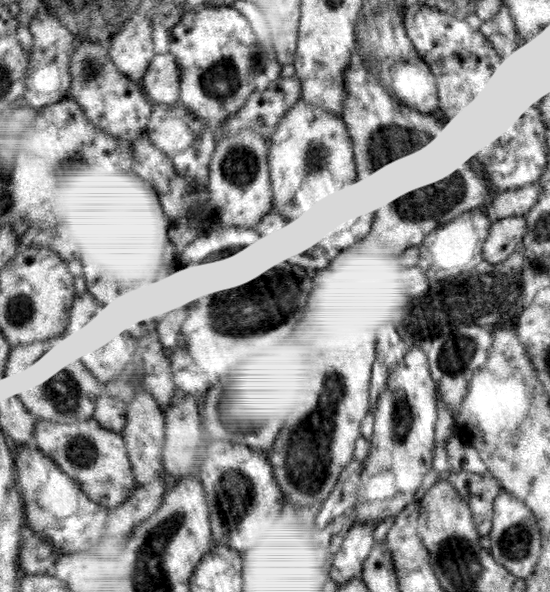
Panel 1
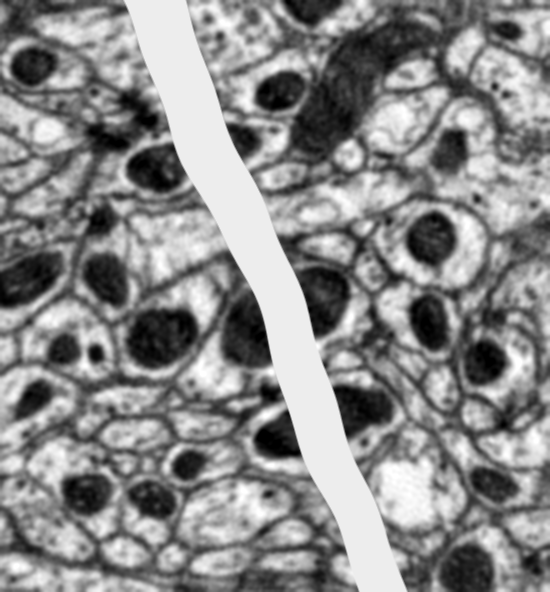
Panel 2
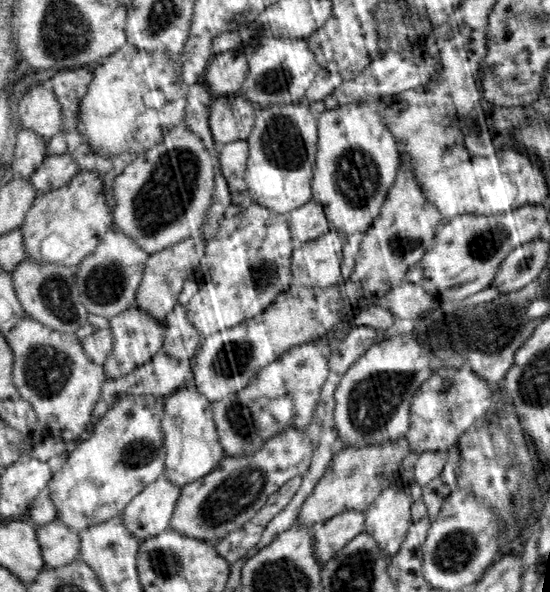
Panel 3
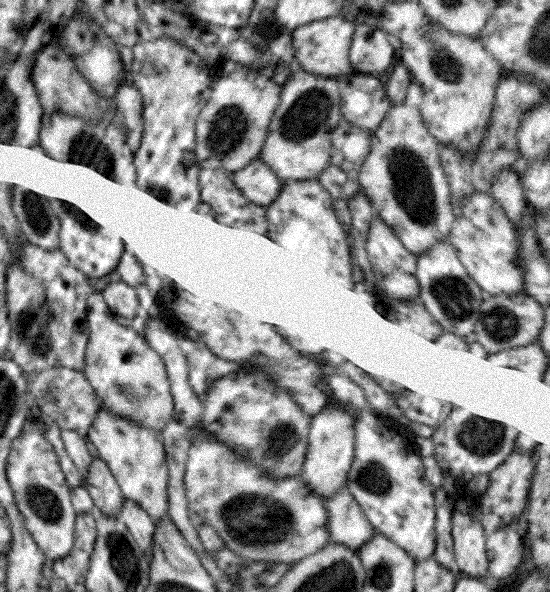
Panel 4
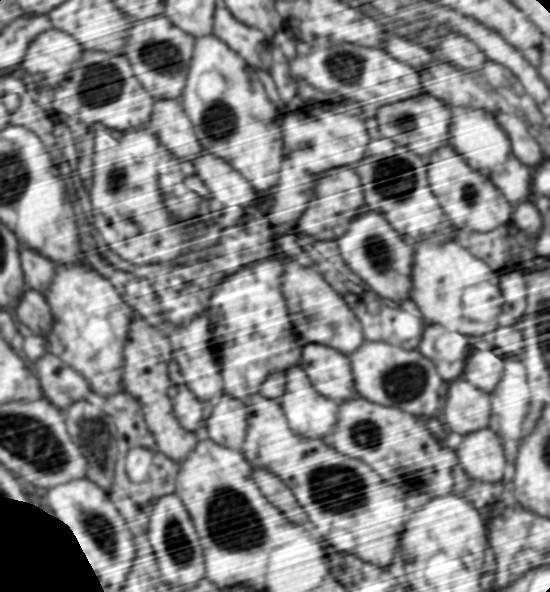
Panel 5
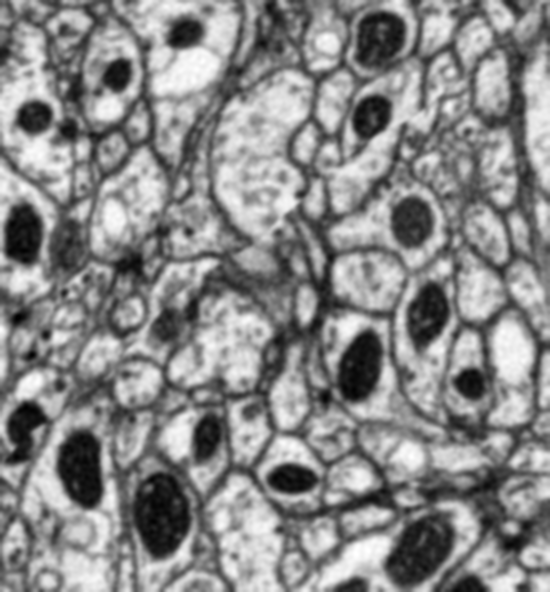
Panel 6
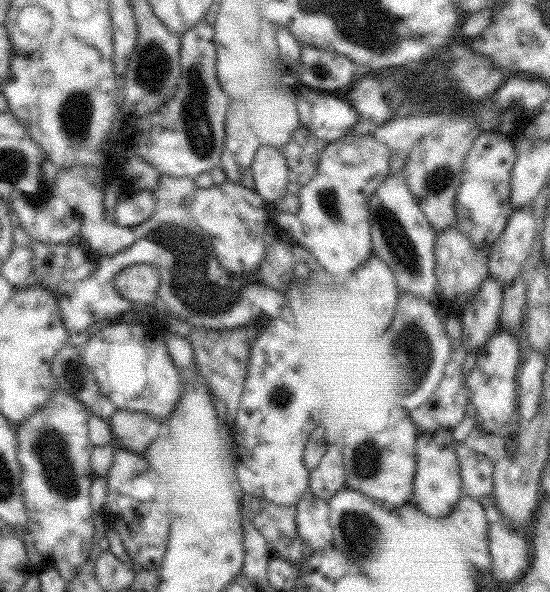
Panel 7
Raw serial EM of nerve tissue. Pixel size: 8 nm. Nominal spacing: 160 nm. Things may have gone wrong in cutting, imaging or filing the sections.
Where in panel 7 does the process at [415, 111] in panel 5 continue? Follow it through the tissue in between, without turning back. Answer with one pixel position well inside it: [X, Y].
[460, 270]

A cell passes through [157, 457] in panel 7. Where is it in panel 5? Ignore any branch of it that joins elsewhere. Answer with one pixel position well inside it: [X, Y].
[38, 270]

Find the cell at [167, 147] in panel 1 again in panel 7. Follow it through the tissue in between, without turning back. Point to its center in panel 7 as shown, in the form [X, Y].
[328, 118]

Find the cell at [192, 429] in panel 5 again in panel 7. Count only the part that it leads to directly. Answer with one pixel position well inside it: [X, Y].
[140, 284]

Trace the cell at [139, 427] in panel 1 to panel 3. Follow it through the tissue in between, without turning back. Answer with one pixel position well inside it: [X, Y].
[137, 337]

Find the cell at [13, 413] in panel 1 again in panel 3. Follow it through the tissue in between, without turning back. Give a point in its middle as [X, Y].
[2, 308]

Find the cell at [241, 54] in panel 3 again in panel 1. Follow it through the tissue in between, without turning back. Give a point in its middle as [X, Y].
[161, 80]

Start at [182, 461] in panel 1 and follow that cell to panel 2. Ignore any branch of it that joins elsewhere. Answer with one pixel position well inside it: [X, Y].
[128, 400]

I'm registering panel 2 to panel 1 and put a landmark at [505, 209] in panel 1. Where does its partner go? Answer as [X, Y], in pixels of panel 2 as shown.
[437, 86]

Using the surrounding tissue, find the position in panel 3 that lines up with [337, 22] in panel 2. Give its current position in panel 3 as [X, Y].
[526, 358]

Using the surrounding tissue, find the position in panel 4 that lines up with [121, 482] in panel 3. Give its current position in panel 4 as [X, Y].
[390, 519]

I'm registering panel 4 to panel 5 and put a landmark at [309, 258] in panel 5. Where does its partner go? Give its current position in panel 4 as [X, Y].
[343, 257]

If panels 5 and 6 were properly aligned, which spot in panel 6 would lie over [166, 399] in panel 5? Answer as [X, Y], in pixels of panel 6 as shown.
[133, 290]

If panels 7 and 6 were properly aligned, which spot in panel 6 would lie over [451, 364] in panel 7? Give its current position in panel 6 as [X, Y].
[455, 212]

